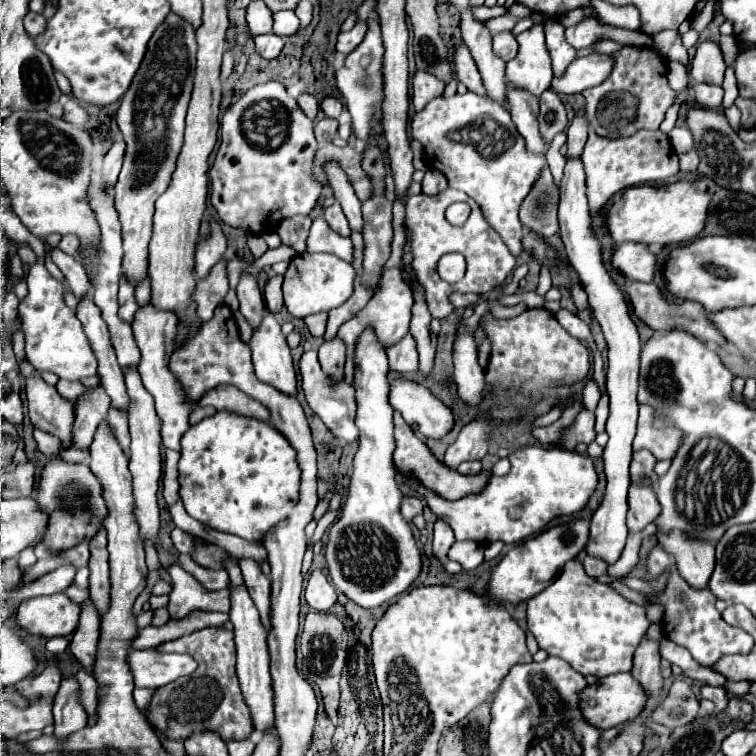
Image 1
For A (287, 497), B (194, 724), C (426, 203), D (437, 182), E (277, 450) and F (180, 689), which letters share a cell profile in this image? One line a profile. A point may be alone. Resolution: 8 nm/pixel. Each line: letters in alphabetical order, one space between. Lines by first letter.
A E
B F
C
D

